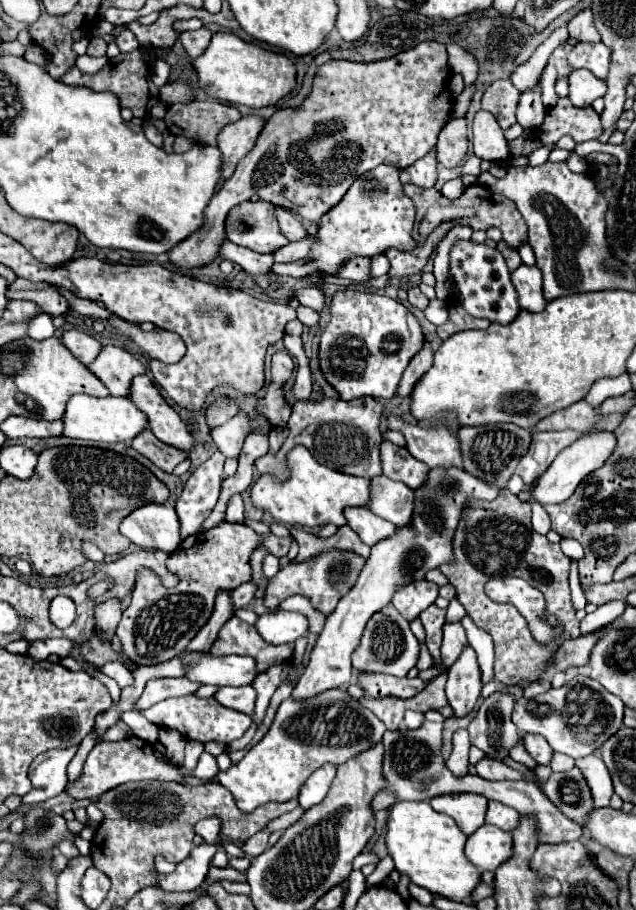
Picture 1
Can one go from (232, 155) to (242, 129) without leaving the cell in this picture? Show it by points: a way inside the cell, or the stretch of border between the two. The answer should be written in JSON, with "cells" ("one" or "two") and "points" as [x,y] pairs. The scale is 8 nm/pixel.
{"cells":"one","points":[[236,153]]}

